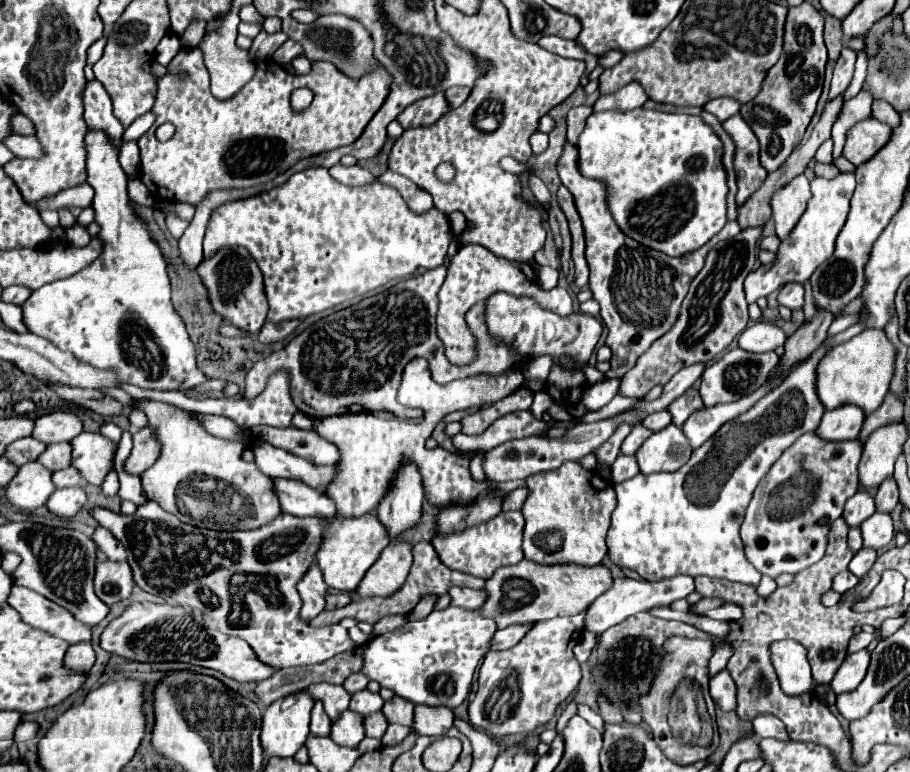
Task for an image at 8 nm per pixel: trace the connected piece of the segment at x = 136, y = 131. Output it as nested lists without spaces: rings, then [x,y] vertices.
[[[151,112],[145,114],[145,116],[141,116],[141,118],[137,118],[131,126],[125,128],[122,141],[131,142],[131,140],[139,140],[151,128],[151,122],[153,122],[153,114]]]

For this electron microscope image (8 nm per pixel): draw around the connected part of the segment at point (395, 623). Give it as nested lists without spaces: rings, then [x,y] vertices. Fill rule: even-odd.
[[[389,615],[382,618],[373,626],[373,636],[379,636],[379,634],[385,634],[385,632],[391,632],[395,628],[403,626],[407,622],[406,616],[401,615]]]

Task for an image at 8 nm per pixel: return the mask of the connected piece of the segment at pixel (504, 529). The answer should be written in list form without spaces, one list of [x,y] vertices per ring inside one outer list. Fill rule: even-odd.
[[[501,512],[489,522],[483,522],[475,528],[449,534],[449,536],[439,536],[431,540],[435,546],[437,554],[441,554],[443,564],[447,564],[453,570],[459,570],[463,574],[479,576],[479,578],[489,578],[497,568],[501,566],[511,566],[519,564],[523,560],[523,550],[521,550],[521,536],[523,536],[523,516],[521,512]],[[467,570],[479,570],[479,572],[467,572]]]

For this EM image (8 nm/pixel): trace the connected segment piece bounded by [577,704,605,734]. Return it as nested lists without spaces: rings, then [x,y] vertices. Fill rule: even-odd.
[[[578,704],[577,714],[586,719],[590,725],[598,729],[602,734],[604,732],[605,722],[602,717],[595,713],[588,705]]]

